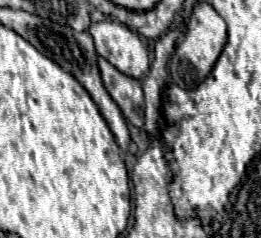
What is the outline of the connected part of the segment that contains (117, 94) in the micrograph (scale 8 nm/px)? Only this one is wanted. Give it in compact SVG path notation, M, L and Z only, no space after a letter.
M98 59L100 73L104 87L112 95L112 99L120 105L124 117L128 123L134 127L142 127L142 117L144 117L144 93L142 93L142 83L134 77L126 77L114 65L110 65L106 59Z

